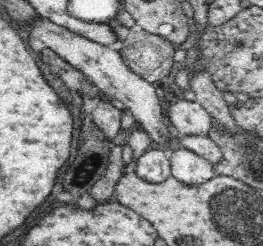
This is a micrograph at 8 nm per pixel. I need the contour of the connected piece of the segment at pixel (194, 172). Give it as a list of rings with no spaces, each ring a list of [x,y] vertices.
[[[185,148],[176,149],[168,155],[172,177],[180,183],[201,186],[217,175],[211,162]]]

